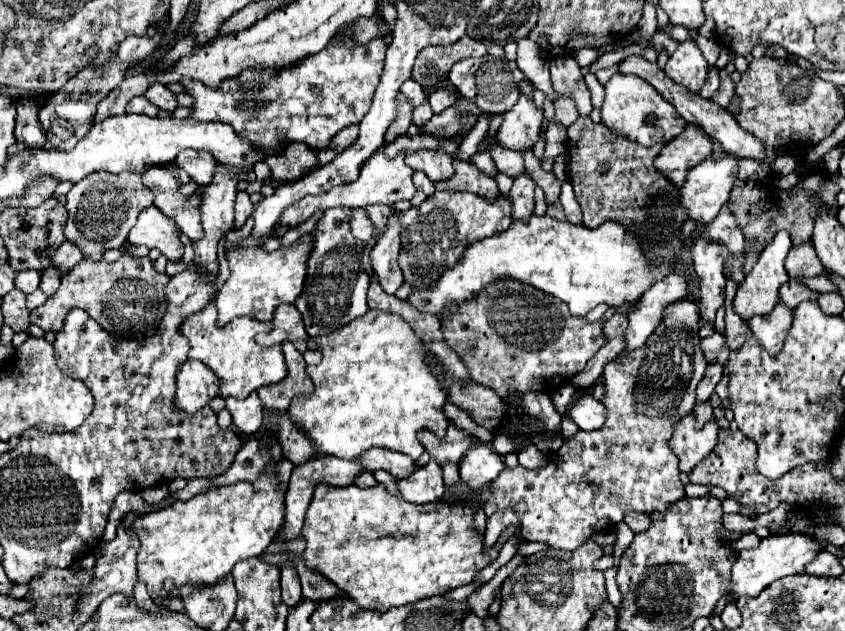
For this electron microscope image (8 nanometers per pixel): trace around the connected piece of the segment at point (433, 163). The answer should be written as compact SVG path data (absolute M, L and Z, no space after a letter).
M416 150L416 152L406 152L406 164L412 170L424 172L434 184L438 180L448 180L452 176L452 158L448 154L436 152L436 150Z

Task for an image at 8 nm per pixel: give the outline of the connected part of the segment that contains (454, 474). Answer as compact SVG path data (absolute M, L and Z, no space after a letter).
M450 424L448 434L440 440L432 432L418 432L418 438L432 460L436 460L442 468L444 486L454 486L460 482L458 476L458 464L464 452L472 446L472 436L464 430L458 430L454 424Z

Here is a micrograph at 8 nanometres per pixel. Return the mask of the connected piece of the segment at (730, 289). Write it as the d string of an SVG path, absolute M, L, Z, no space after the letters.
M726 278L726 298L724 300L725 307L725 337L730 350L739 349L739 347L752 337L752 333L747 324L733 311L732 302L736 295L738 284Z

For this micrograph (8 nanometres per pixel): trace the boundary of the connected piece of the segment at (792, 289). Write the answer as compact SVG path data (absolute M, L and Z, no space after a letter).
M790 280L788 284L784 284L780 288L780 302L784 302L786 306L790 304L792 308L796 308L796 304L804 302L804 300L812 300L818 302L818 292L810 290L806 284L802 284L800 280Z

